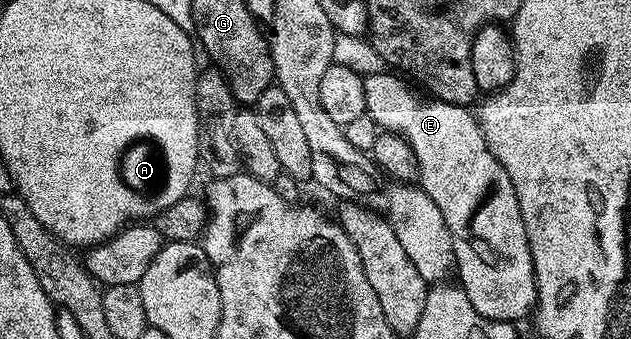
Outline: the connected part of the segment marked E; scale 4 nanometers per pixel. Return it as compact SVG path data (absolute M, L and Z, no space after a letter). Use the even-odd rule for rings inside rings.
M388 70L365 76L366 115L376 123L377 129L397 132L414 150L414 158L418 158L419 187L434 198L434 206L438 206L438 210L442 210L442 218L446 218L456 255L454 272L457 277L460 275L458 283L464 289L466 298L470 298L470 306L474 306L474 310L478 310L484 318L492 320L516 318L512 316L520 316L524 311L527 313L536 303L536 275L526 226L522 222L522 210L518 206L510 174L506 174L502 162L490 154L479 119L473 113L471 116L465 105L415 96L408 87L407 79Z

